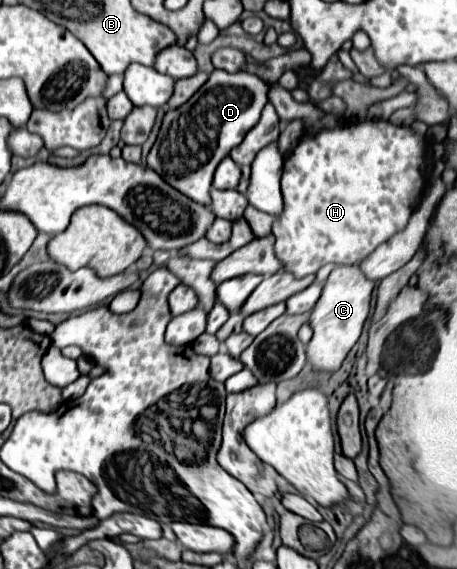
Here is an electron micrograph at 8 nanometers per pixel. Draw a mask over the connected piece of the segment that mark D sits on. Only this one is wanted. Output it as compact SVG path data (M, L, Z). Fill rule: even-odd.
M214 70L200 90L182 106L164 114L158 138L148 152L146 164L156 170L170 186L200 204L210 204L210 186L216 166L246 132L256 126L260 112L268 102L268 84L254 74Z

